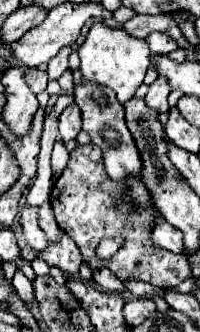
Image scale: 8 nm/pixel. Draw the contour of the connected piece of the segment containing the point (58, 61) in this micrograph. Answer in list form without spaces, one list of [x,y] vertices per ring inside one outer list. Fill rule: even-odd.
[[[65,47],[65,49],[61,49],[61,53],[57,53],[57,55],[47,63],[47,75],[49,75],[49,79],[59,79],[61,73],[63,73],[65,69],[69,69],[69,63],[67,63],[69,53],[71,53],[71,49]]]

